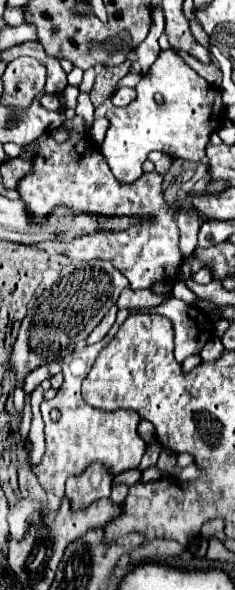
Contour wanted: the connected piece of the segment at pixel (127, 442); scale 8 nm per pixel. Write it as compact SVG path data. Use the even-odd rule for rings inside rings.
M120 309L111 331L107 333L107 337L103 341L99 341L95 345L89 345L89 347L83 347L81 351L73 351L71 355L67 355L63 359L63 377L65 377L65 381L63 381L61 389L57 391L57 395L51 401L41 403L41 413L43 413L43 421L45 421L47 451L45 451L45 459L37 467L31 465L31 469L37 475L37 479L41 481L41 485L45 489L53 485L51 489L59 497L63 495L67 477L81 475L91 463L99 461L99 463L107 465L113 475L117 475L121 471L139 467L141 457L145 453L145 441L137 433L139 415L135 411L129 411L129 409L99 411L95 407L89 407L81 397L81 381L89 373L89 369L91 369L95 357L99 355L99 351L115 337L119 327L130 313L131 310ZM53 409L57 409L61 413L59 421L51 421L49 413Z

